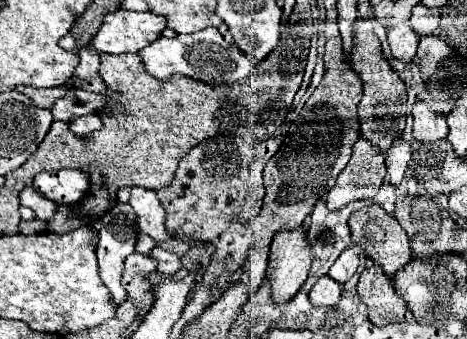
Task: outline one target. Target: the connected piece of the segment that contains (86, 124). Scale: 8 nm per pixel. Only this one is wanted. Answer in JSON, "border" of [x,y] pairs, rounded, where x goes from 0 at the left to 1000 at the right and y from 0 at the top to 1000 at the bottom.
{"border":[[[188,339],[188,345],[171,345],[171,351],[163,351],[163,357],[150,369],[150,381],[154,381],[167,404],[184,404],[193,386],[201,386],[201,381],[218,381],[218,357],[214,357],[214,345]]]}

